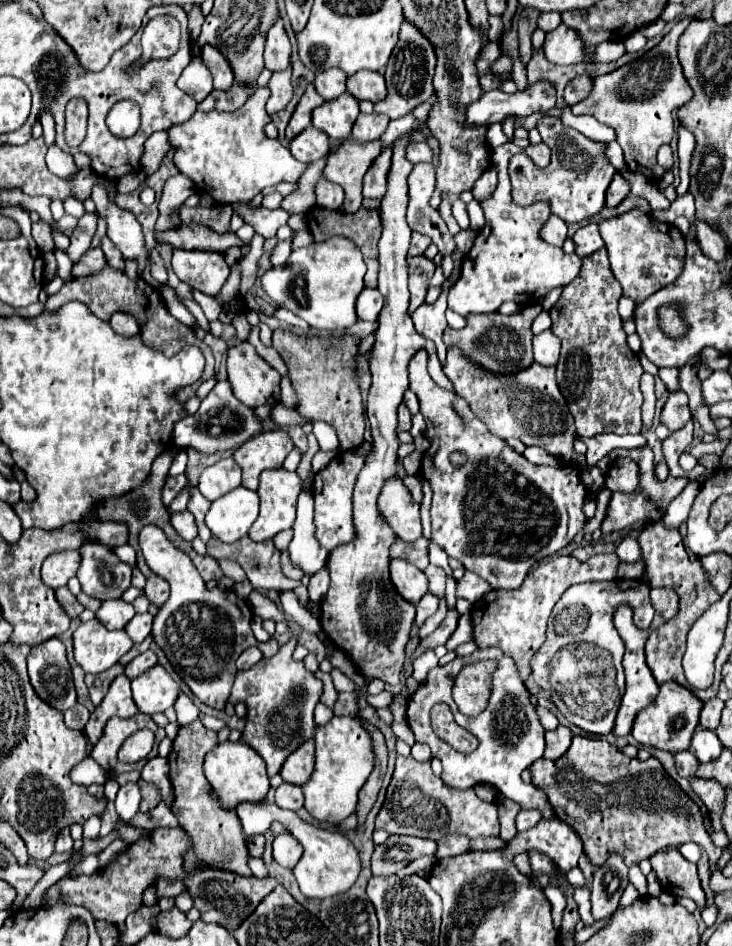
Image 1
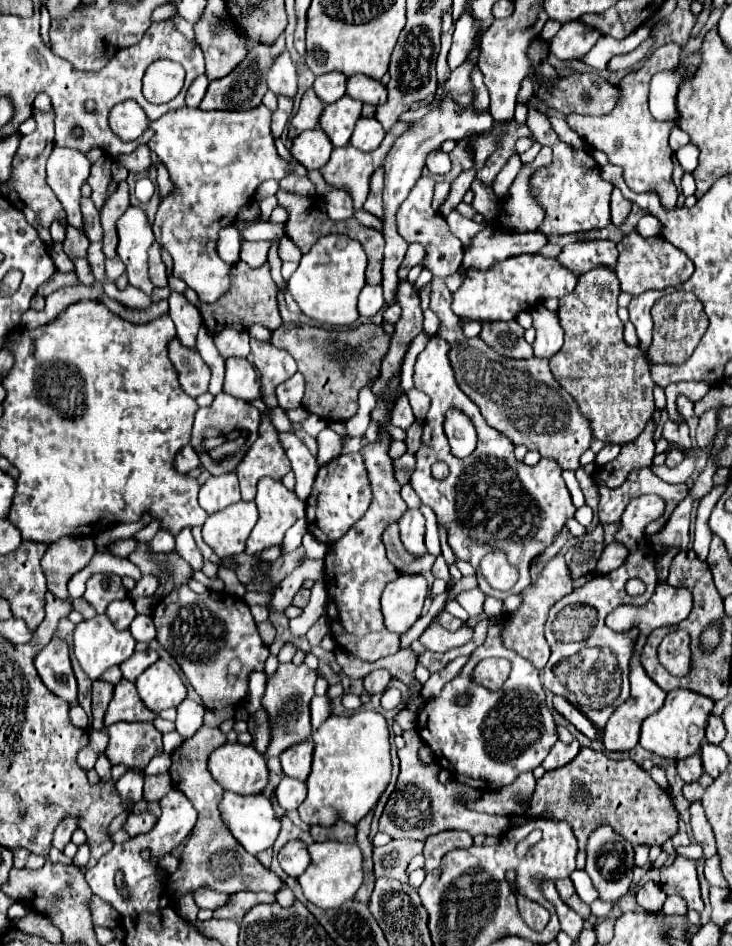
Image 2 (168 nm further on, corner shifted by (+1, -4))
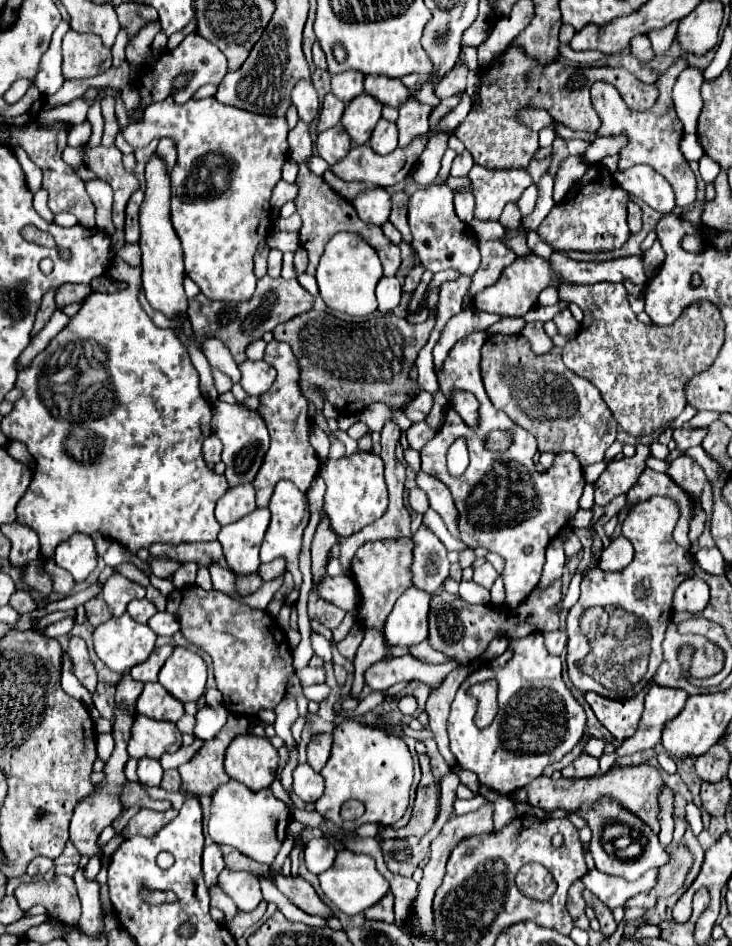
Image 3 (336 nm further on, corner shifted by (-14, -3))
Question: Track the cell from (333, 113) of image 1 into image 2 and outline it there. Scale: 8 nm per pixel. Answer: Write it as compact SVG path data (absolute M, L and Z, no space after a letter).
M348 95L324 107L324 113L320 117L320 127L330 137L334 147L348 145L354 125L360 119L360 111L362 111L362 103Z

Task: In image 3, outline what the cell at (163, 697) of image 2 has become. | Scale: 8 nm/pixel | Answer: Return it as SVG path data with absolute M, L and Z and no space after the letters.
M175 648L159 672L159 684L179 702L197 702L205 694L207 666L199 654Z

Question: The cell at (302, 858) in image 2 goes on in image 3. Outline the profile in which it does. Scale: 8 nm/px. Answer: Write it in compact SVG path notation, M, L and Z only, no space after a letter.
M313 838L311 842L305 844L305 864L309 868L309 872L313 874L321 874L325 872L333 860L335 860L335 846L329 846L329 840L325 838Z

